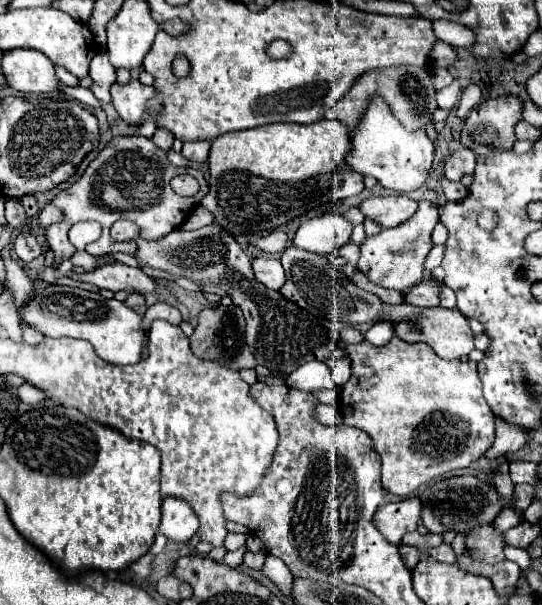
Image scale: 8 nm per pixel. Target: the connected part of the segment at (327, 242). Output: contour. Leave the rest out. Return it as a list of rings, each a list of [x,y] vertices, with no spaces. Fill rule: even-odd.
[[[337,211],[313,217],[305,221],[297,233],[293,243],[305,251],[327,255],[333,253],[339,245],[345,245],[351,237],[353,225]]]

